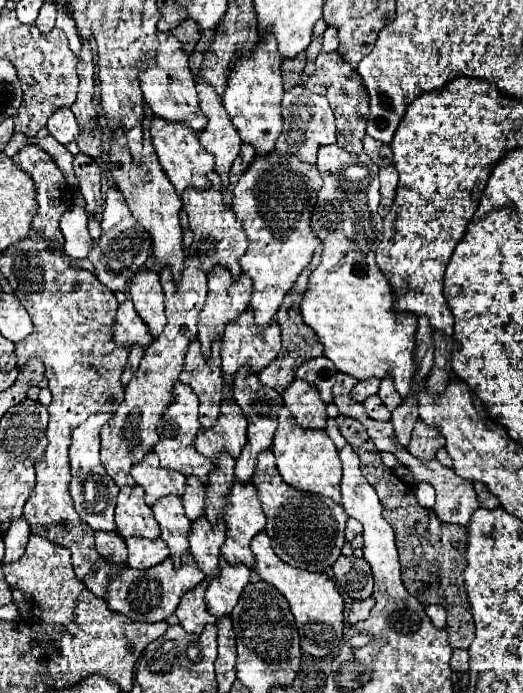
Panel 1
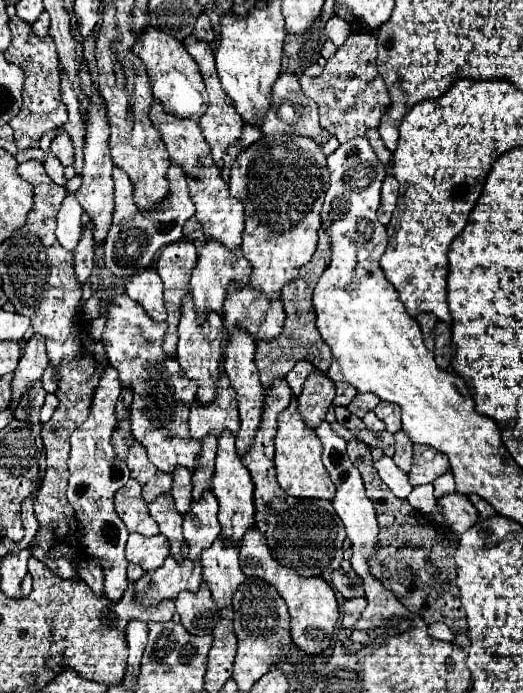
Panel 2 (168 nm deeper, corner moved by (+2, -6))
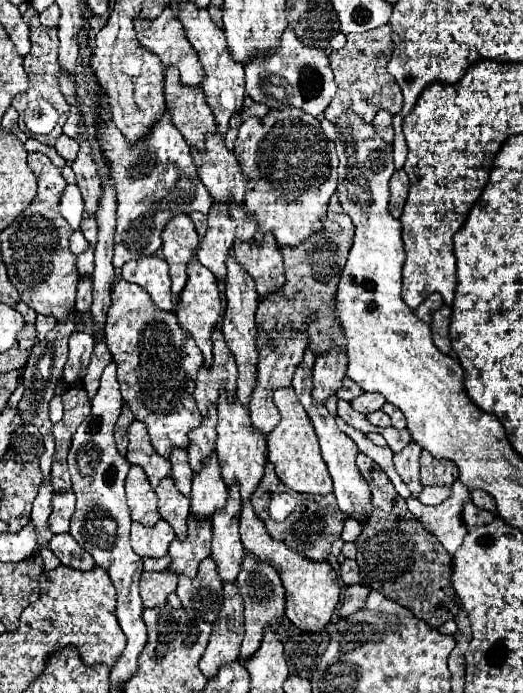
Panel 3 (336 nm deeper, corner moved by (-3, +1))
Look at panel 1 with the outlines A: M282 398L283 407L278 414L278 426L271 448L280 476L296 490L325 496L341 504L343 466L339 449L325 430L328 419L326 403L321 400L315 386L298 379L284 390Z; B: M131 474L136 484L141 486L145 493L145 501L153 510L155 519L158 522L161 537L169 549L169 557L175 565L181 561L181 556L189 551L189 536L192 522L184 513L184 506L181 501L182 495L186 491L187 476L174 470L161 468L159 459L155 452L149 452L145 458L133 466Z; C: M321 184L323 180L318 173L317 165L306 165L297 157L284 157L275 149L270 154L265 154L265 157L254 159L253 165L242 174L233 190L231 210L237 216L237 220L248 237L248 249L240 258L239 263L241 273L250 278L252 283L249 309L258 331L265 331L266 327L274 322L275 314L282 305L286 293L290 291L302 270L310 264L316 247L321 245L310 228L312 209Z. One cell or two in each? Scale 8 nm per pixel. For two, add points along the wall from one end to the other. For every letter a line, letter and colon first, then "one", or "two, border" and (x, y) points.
A: two, border (283, 407), (289, 411), (291, 420), (298, 425), (304, 428), (324, 429)
B: two, border (180, 497), (172, 494), (165, 495), (159, 498), (151, 507)
C: one

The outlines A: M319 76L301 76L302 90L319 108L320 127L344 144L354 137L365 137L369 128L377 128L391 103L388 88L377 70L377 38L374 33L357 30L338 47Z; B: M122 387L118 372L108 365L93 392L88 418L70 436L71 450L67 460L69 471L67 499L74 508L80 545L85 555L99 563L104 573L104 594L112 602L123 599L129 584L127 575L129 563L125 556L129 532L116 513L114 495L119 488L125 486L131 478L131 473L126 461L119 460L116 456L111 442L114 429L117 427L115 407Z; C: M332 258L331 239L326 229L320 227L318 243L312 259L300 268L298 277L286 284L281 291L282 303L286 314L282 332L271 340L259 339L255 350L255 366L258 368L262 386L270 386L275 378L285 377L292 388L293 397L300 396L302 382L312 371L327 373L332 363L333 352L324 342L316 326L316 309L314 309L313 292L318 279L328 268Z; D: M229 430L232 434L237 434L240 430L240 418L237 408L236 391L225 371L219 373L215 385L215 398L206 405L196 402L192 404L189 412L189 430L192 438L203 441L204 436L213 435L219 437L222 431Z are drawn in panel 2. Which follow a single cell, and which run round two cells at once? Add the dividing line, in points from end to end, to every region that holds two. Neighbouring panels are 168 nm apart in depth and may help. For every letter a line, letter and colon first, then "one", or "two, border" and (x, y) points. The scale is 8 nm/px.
A: one
B: one
C: two, border (316, 369), (306, 359), (301, 359), (285, 376)
D: one

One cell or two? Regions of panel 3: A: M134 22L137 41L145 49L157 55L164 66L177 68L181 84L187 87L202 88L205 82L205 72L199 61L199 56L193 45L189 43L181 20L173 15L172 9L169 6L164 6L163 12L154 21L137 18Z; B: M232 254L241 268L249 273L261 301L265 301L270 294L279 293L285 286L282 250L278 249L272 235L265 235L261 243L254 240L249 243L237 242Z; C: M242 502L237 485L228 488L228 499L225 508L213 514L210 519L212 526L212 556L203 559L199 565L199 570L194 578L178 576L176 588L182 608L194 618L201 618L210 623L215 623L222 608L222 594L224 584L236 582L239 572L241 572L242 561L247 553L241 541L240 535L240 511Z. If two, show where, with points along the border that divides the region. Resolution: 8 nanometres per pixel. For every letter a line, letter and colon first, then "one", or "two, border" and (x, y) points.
A: one
B: one
C: two, border (212, 556), (216, 573), (224, 583)

